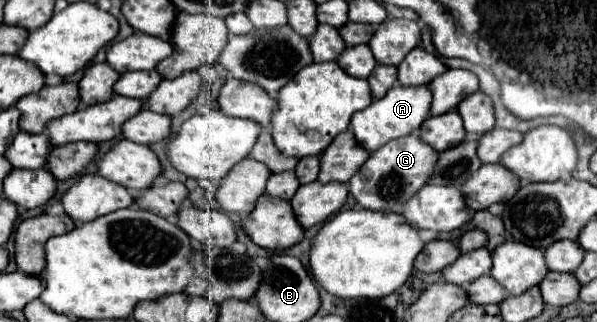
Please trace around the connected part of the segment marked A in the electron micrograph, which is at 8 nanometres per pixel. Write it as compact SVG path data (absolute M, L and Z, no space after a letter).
M395 85L387 91L385 97L373 99L373 103L367 109L357 111L351 117L351 131L355 139L363 145L363 149L373 153L379 147L383 147L387 141L405 137L411 131L419 129L419 125L429 117L429 107L431 107L431 91L425 85L419 85L419 87Z

